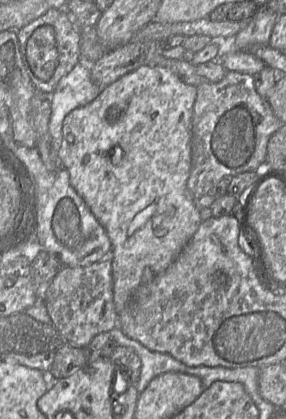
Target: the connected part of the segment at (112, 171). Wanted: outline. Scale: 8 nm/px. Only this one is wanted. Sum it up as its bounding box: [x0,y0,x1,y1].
[59,64,202,315]

